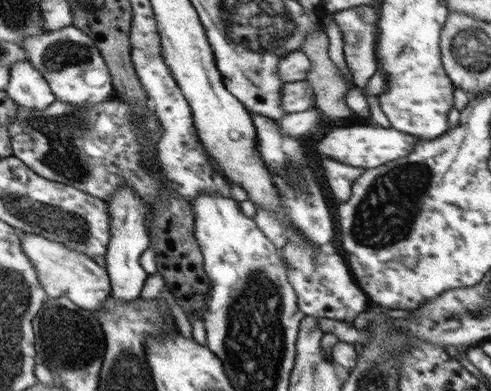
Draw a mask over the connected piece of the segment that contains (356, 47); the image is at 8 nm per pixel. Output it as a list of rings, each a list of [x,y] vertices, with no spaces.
[[[354,6],[348,10],[340,10],[332,14],[336,24],[343,34],[343,53],[347,66],[352,74],[354,84],[362,89],[366,86],[368,79],[376,74],[377,62],[375,61],[375,23],[379,19],[374,8],[370,6]]]

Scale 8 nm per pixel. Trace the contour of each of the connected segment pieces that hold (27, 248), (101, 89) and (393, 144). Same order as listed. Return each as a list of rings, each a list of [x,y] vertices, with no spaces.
[[[17,229],[17,235],[21,239],[21,248],[33,261],[37,269],[37,279],[49,298],[69,298],[79,307],[91,310],[99,310],[101,304],[110,296],[111,282],[107,270],[98,265],[87,254],[70,250],[63,244],[45,239],[37,234],[24,232]]]
[[[73,24],[55,31],[46,31],[38,36],[26,37],[23,48],[28,52],[28,61],[42,73],[49,84],[55,100],[74,106],[95,106],[112,96],[112,74],[100,56],[96,42]]]
[[[369,123],[354,124],[348,128],[334,128],[330,130],[320,142],[316,142],[316,150],[324,154],[326,158],[344,162],[348,166],[360,166],[360,168],[376,168],[390,160],[396,160],[408,156],[414,152],[414,146],[419,141],[415,136],[400,132],[395,128],[382,128]]]

